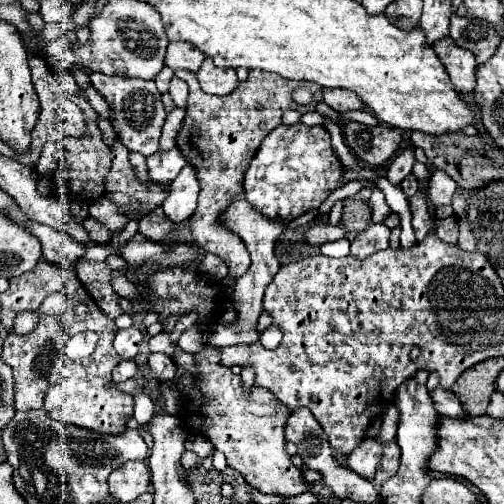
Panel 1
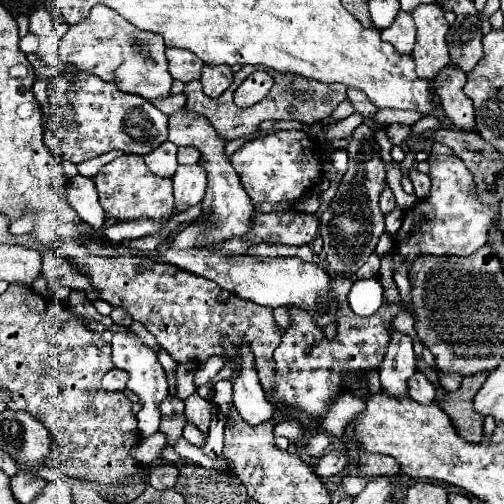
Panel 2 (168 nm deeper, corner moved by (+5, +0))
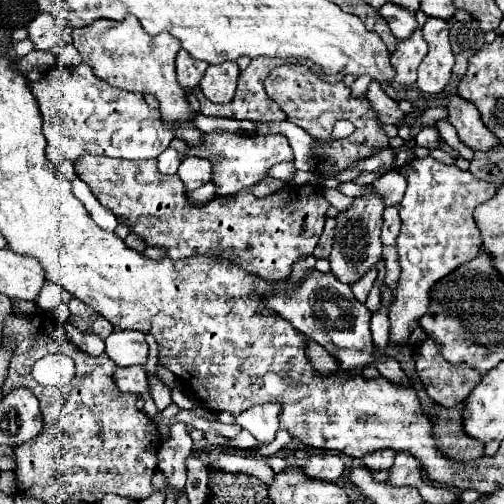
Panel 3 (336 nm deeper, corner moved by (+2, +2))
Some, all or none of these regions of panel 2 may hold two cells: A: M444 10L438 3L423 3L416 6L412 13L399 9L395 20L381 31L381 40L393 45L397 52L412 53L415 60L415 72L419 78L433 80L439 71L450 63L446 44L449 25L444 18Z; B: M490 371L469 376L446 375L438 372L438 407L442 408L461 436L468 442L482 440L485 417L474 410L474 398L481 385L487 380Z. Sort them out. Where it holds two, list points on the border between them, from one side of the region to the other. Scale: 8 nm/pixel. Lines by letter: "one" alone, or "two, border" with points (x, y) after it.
A: two, border (412, 13), (411, 17), (415, 27), (412, 52)
B: two, border (463, 377), (455, 390), (447, 391), (440, 386)

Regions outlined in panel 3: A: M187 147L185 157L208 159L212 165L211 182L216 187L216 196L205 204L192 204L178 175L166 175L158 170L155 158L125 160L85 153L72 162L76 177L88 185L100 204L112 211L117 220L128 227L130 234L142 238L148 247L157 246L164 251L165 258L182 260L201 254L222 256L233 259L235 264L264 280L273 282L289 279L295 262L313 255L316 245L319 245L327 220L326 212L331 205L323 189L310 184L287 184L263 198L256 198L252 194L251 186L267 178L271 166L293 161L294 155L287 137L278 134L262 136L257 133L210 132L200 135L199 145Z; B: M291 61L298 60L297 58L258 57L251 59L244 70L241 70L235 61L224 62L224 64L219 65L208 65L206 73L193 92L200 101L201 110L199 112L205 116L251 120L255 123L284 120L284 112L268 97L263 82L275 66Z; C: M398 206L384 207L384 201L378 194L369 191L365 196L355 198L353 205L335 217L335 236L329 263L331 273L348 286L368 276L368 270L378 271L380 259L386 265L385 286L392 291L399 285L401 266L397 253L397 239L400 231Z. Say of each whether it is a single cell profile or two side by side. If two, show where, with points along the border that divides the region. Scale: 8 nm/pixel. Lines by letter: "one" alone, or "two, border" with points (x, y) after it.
A: two, border (249, 188), (243, 187), (229, 195), (216, 195)
B: two, border (241, 70), (233, 97), (228, 102), (209, 101), (198, 86)
C: two, border (385, 207), (382, 213), (379, 235), (381, 258)

